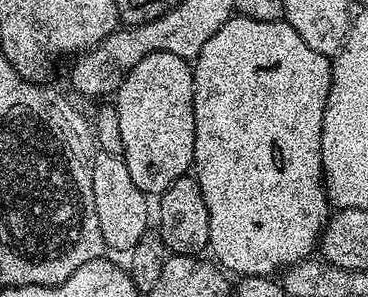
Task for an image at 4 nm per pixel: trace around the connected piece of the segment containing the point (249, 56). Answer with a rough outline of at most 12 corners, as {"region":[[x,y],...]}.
{"region":[[232,16],[193,59],[193,173],[231,275],[311,257],[329,57]]}

